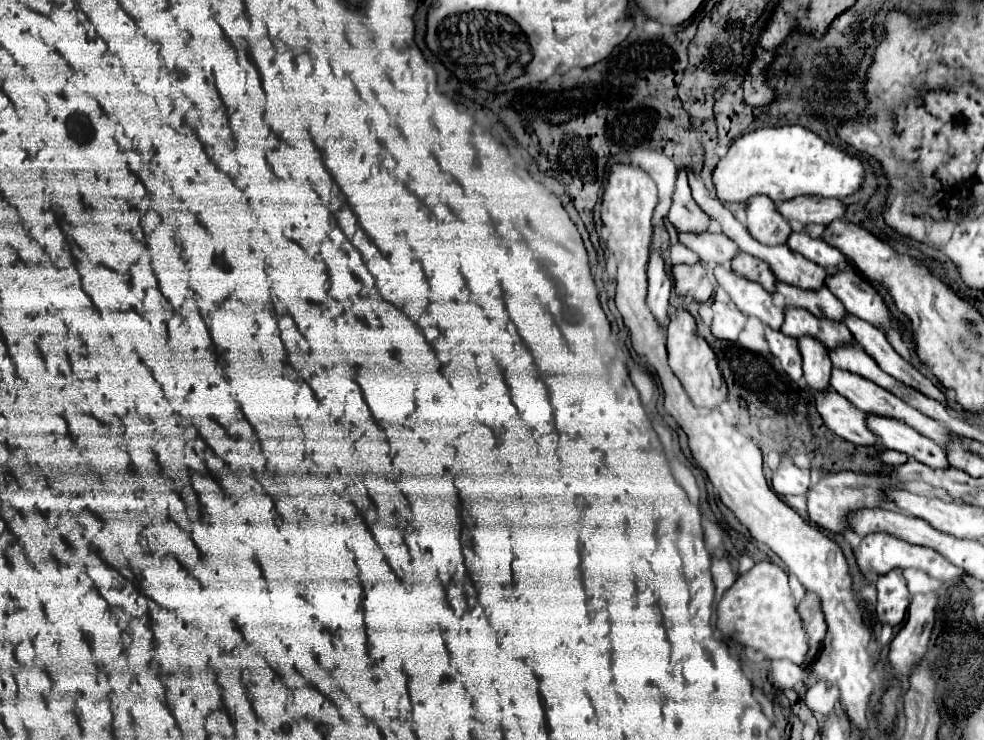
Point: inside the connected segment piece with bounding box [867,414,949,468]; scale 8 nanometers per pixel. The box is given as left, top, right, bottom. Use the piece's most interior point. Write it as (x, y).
(892, 434)

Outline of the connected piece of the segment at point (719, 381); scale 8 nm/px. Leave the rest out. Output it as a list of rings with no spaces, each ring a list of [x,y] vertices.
[[[677,308],[671,314],[671,322],[667,328],[667,352],[669,352],[669,366],[681,380],[691,402],[697,408],[717,408],[719,402],[725,398],[725,380],[717,368],[717,356],[713,348],[697,334],[695,316],[685,308]]]

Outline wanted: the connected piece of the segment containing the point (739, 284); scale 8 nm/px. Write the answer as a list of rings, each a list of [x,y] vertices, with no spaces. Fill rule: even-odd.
[[[715,266],[715,278],[743,314],[757,316],[763,324],[779,330],[783,310],[773,304],[773,296],[763,286],[737,276],[729,266]]]

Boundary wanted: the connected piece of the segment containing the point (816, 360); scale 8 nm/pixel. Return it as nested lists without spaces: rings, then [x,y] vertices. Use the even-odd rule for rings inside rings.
[[[801,336],[799,352],[803,356],[803,378],[811,386],[811,390],[827,388],[829,374],[831,374],[831,362],[829,362],[825,344],[813,336]]]

